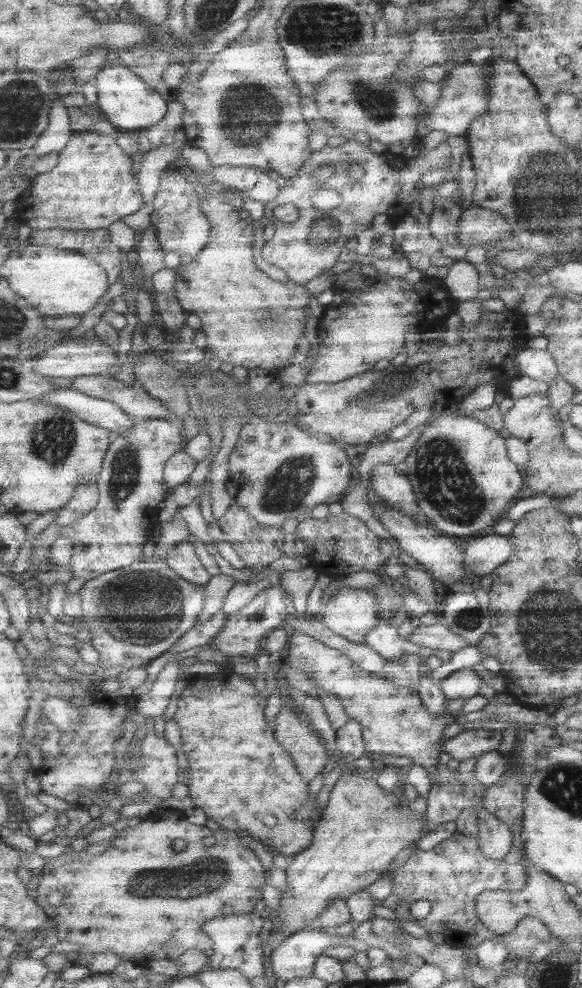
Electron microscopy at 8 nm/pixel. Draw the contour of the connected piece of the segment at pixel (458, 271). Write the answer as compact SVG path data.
M469 260L453 262L449 274L445 276L445 284L457 302L477 302L477 294L481 290L481 272Z

